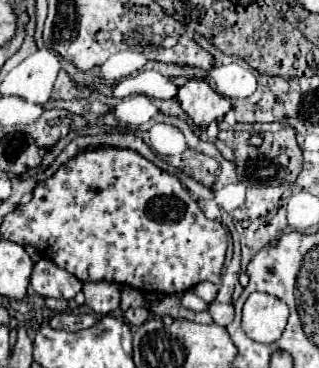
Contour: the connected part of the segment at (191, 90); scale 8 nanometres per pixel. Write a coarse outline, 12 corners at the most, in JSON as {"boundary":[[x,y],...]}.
{"boundary":[[190,79],[176,99],[196,127],[232,107],[206,79]]}

